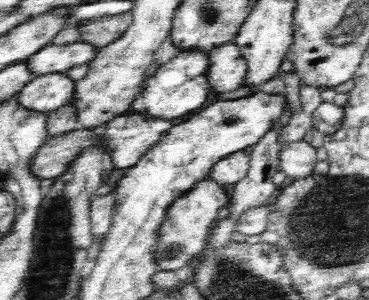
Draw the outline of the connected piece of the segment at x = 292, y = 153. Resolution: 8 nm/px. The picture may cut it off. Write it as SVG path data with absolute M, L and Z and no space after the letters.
M303 138L282 142L280 170L286 173L287 182L313 176L314 165L318 161L315 149Z

